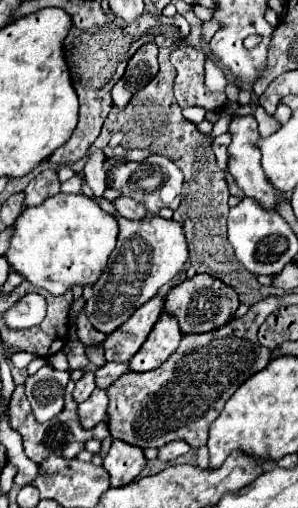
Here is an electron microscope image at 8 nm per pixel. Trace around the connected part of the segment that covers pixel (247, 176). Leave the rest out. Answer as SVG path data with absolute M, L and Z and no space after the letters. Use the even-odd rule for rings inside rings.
M234 115L228 125L228 133L232 135L232 143L228 147L228 171L234 177L236 185L246 193L246 197L254 197L266 209L274 209L276 191L272 189L272 185L268 185L268 179L264 177L264 169L260 169L260 151L256 147L258 123L256 123L254 115L242 115L242 117Z

